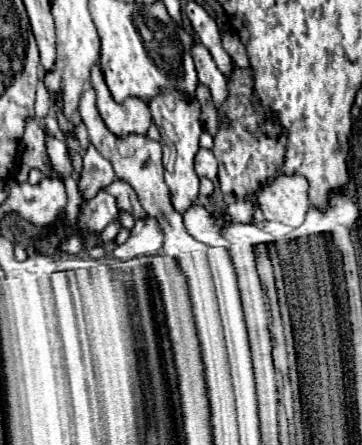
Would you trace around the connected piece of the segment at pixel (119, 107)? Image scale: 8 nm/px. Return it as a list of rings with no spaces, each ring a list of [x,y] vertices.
[[[100,65],[92,67],[92,85],[98,95],[98,111],[106,123],[106,127],[116,137],[126,135],[146,135],[152,125],[152,113],[148,103],[142,99],[126,99],[124,103],[116,103],[108,91],[104,75],[100,73]]]

